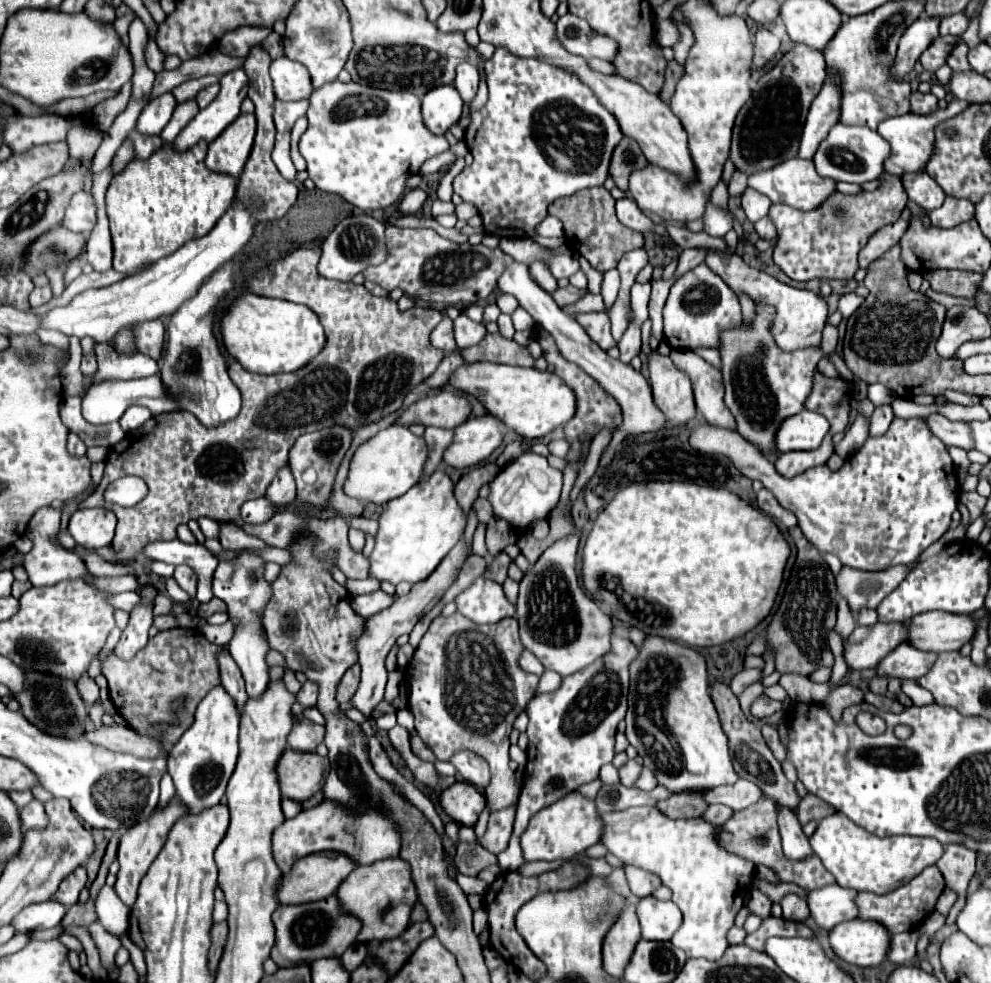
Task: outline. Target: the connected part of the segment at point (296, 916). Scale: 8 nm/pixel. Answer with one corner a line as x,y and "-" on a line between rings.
336,896
298,906
278,906
278,912
272,914
272,922
276,928
276,942
270,958
278,966
294,966
318,958
338,958
356,942
360,932
360,922
354,916
342,914

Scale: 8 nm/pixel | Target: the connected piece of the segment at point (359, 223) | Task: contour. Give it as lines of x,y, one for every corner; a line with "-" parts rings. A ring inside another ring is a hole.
360,214
360,216
348,216
344,218
324,240
322,244
322,258
318,264
318,272
324,278
350,282
358,272
364,272
368,266
382,264
386,260
386,236
384,236
386,224
376,220
374,216

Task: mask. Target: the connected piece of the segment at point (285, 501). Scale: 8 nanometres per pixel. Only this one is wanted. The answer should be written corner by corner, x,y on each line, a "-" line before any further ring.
284,466
282,472
278,472
278,476
272,480
272,484
266,490
266,496
272,498
272,502
280,508
294,502
294,476
288,466

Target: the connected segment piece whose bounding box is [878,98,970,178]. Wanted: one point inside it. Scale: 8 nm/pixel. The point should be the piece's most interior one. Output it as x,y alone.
911,137

